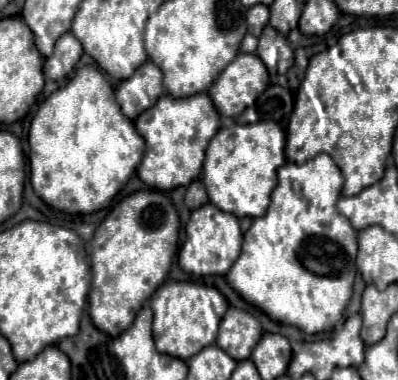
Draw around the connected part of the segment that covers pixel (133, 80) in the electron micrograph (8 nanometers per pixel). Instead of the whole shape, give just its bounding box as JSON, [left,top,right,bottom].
[115,61,163,119]

